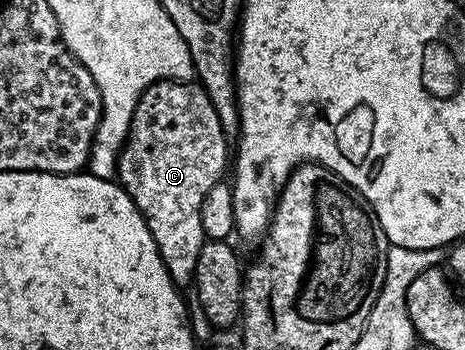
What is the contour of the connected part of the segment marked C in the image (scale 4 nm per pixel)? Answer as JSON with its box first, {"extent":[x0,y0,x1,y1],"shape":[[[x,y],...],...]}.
{"extent":[117,81,228,285],"shape":[[[163,81],[154,83],[140,97],[132,117],[130,135],[118,158],[117,182],[132,197],[156,241],[156,249],[172,281],[179,285],[189,284],[194,278],[196,257],[200,257],[204,242],[200,209],[208,189],[220,182],[225,167],[227,170],[226,143],[228,137],[222,132],[220,117],[214,115],[212,101],[201,85],[194,81]]]}

